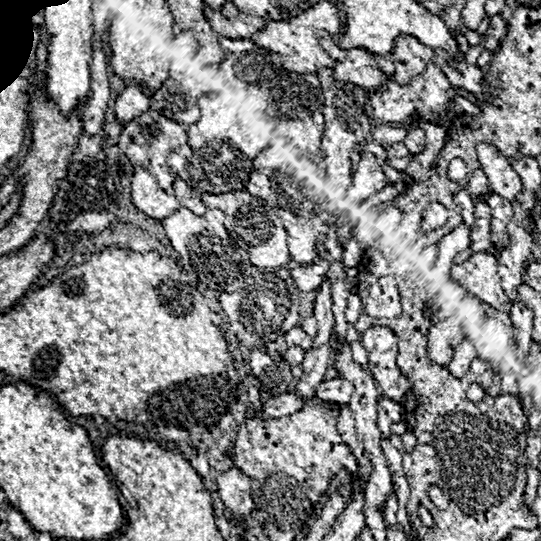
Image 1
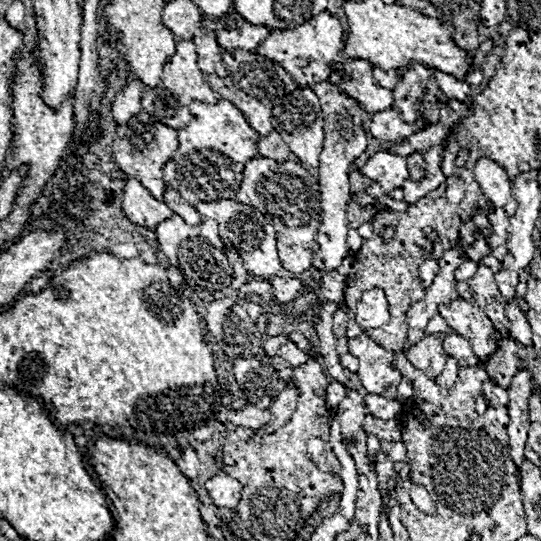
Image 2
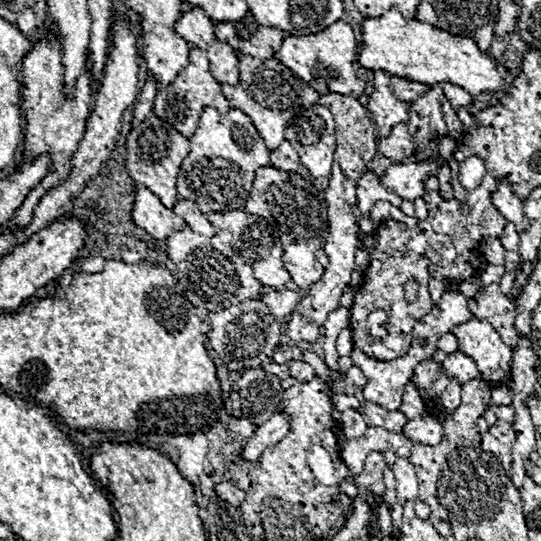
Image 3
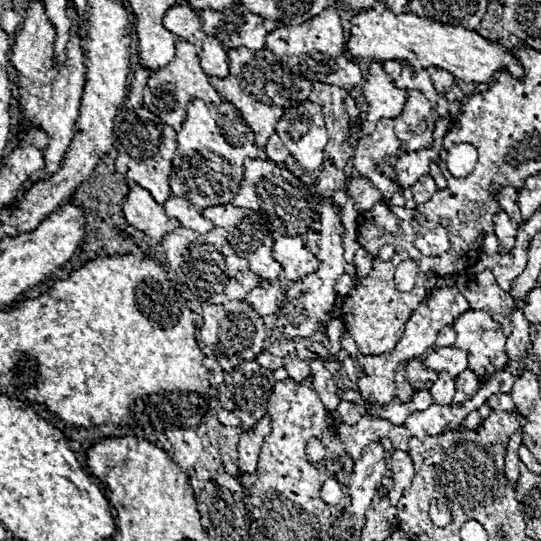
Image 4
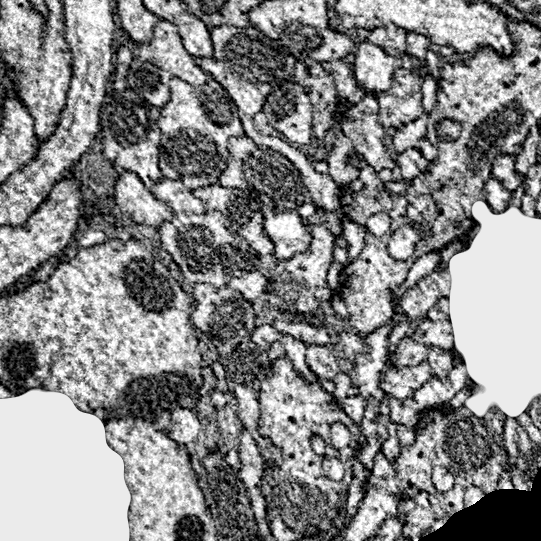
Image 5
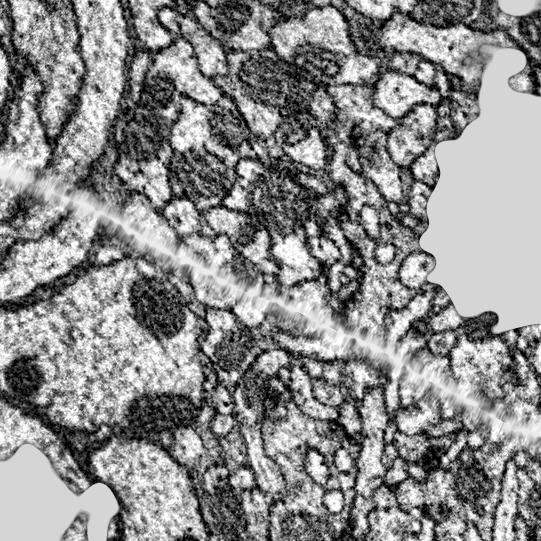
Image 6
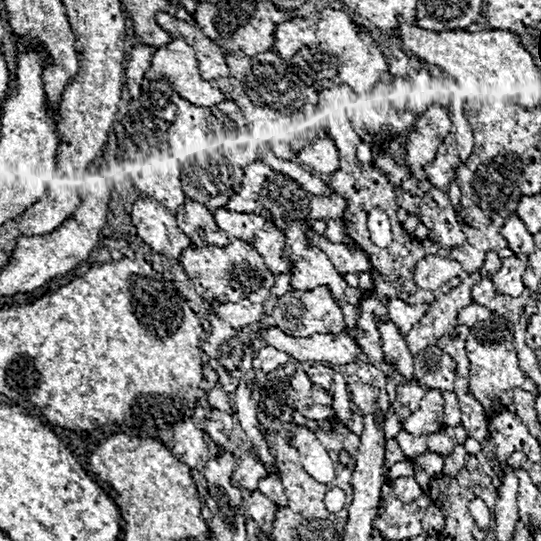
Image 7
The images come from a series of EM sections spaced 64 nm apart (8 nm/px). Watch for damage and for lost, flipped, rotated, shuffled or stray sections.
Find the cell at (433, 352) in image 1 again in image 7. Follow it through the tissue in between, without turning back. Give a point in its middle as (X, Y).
(408, 394)

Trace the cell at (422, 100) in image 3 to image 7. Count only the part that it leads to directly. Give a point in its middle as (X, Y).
(430, 129)

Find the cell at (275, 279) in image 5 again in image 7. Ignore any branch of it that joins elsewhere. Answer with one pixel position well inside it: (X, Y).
(300, 314)

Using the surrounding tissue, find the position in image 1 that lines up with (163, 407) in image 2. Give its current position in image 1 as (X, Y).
(174, 402)

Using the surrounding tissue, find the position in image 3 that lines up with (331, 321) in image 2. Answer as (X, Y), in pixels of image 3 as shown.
(338, 331)

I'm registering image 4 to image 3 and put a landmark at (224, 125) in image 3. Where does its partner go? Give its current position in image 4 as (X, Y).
(213, 117)

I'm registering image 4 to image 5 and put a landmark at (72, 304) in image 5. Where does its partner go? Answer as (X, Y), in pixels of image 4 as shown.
(78, 319)

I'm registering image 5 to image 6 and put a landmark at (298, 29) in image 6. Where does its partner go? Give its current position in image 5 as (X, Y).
(282, 6)

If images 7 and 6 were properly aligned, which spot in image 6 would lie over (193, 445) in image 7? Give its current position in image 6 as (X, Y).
(192, 448)

